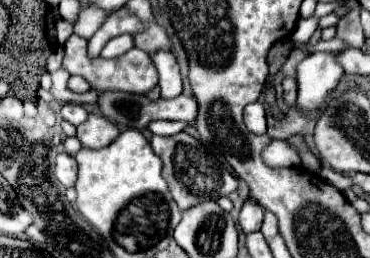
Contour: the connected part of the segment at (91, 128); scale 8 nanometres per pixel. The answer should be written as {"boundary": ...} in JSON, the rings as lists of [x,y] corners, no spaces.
{"boundary":[[[89,115],[89,119],[77,127],[77,139],[87,149],[101,149],[119,135],[119,129],[101,115]]]}

